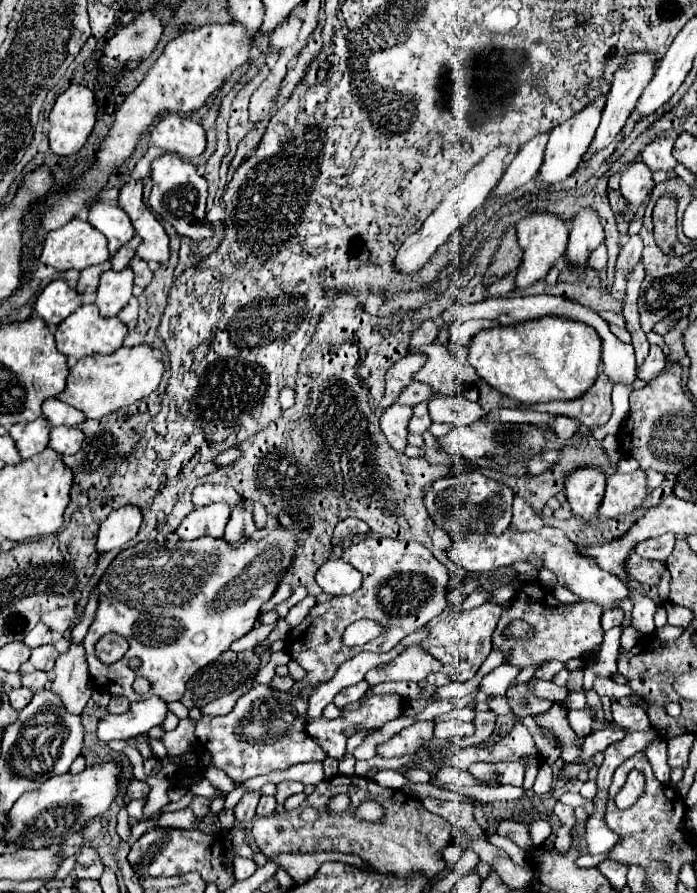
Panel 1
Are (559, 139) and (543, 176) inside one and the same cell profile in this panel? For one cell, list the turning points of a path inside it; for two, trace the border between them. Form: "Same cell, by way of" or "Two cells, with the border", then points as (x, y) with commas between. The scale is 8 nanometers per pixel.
Same cell, by way of (554, 169)

